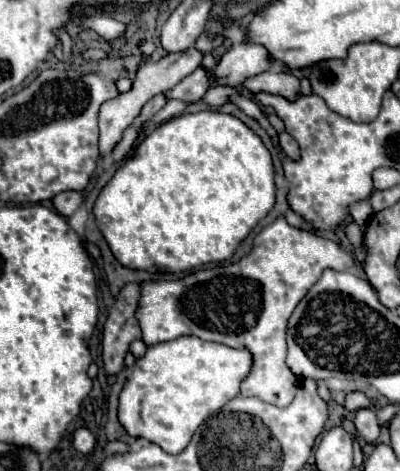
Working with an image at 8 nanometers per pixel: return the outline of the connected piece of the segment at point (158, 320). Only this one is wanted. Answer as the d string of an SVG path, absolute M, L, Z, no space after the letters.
M279 217L275 223L267 225L257 237L255 247L249 255L245 255L241 261L227 265L227 267L215 267L215 269L199 269L183 279L175 281L147 281L141 285L141 303L137 309L137 319L143 331L143 343L157 345L163 341L171 341L183 335L195 335L203 341L215 341L223 343L227 347L235 349L249 349L253 353L253 369L249 377L241 385L243 397L259 397L267 403L273 403L277 407L285 407L293 401L295 391L299 387L299 377L287 367L285 355L285 333L287 333L287 321L297 307L297 303L305 297L311 285L315 285L321 277L321 273L331 267L335 271L347 271L355 265L353 257L343 251L335 241L323 239L315 233L291 227L285 217Z

